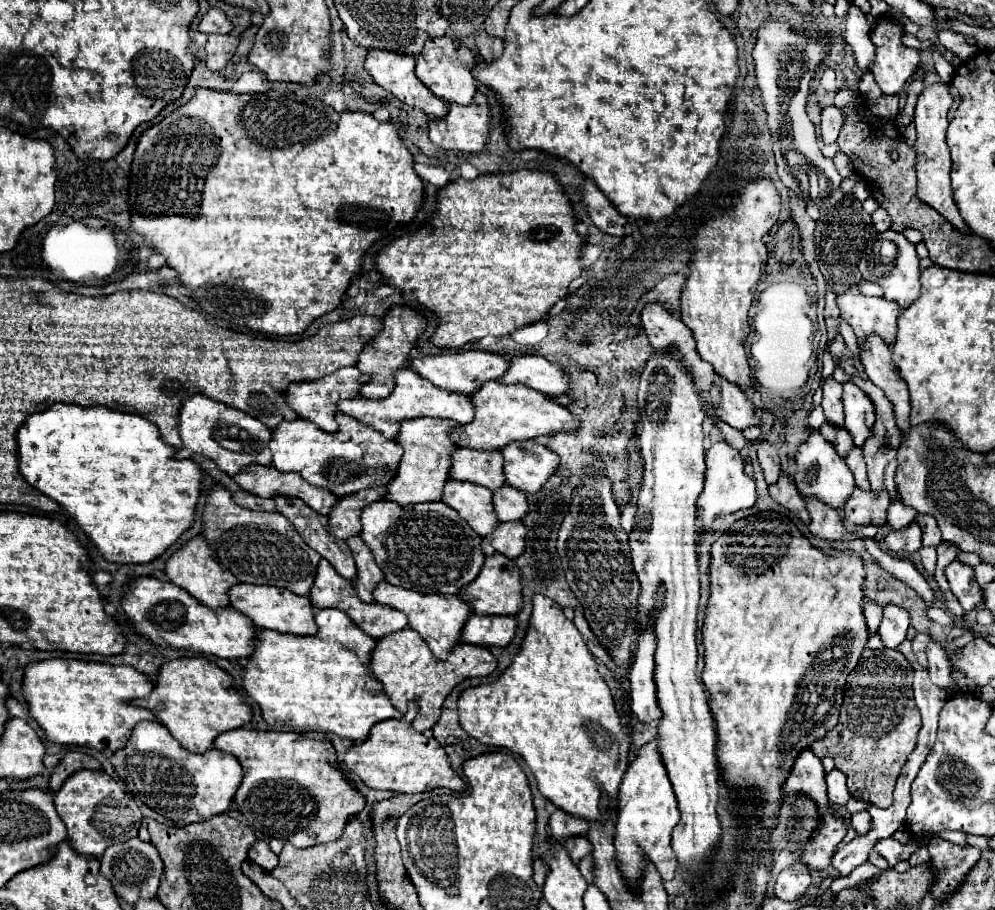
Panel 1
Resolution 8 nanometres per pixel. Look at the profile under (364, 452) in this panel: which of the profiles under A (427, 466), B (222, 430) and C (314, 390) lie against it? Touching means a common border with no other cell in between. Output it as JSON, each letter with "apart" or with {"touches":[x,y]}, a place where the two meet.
{"A":{"touches":[399,462]},"B":{"touches":[269,447]},"C":{"touches":[324,429]}}

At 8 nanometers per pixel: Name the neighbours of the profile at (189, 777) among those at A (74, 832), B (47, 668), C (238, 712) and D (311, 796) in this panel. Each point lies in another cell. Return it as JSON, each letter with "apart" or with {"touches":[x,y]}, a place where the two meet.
{"A":{"touches":[126,789]},"B":{"touches":[131,733]},"C":{"touches":[179,740]},"D":{"touches":[241,767]}}

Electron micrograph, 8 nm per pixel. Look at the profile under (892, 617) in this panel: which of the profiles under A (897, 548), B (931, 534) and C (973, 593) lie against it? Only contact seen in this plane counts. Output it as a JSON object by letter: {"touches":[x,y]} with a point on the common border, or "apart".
{"A":"apart","B":"apart","C":"apart"}

